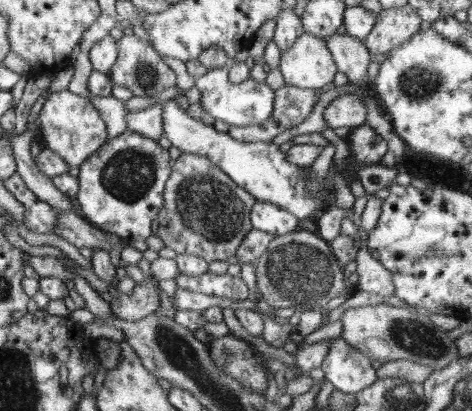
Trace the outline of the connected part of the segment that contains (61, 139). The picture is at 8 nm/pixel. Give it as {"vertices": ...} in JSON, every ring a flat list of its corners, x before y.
{"vertices":[[68,89,48,94,37,121,38,138,43,142,43,147,62,156,64,162,70,166,80,166,108,140,106,122,102,120,100,112,92,105,90,99,74,94]]}

